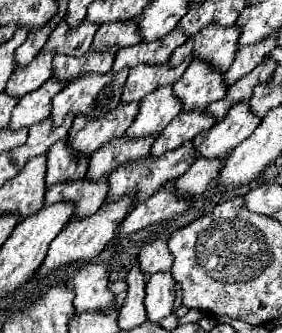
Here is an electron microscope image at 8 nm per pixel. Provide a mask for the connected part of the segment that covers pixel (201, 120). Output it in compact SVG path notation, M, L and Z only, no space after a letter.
M194 109L194 113L178 113L178 117L174 117L174 121L170 121L170 125L158 135L158 139L152 145L150 155L152 157L160 157L166 151L172 151L176 147L180 147L182 143L194 139L198 133L208 131L214 125L214 121L210 121L210 117L206 117L206 111L202 109L202 113L198 113L198 109Z

